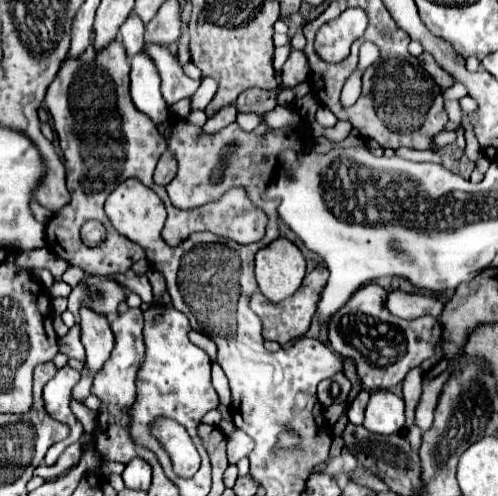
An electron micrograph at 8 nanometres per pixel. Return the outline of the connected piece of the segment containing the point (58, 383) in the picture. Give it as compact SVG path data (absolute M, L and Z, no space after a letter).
M64 365L62 369L58 369L56 377L50 379L44 387L44 403L46 403L46 411L62 421L62 423L68 423L70 425L70 435L60 441L58 445L52 445L44 457L44 463L46 465L54 465L58 455L68 447L72 445L74 441L78 441L78 437L82 435L82 423L74 417L74 413L70 411L70 393L72 393L72 387L78 383L80 379L80 373L74 371L70 365Z

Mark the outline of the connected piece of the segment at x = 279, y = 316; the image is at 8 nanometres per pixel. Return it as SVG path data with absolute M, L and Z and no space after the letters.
M318 265L316 269L312 269L312 271L304 277L304 281L302 281L298 293L294 293L294 297L288 297L286 301L272 303L272 301L268 301L260 291L254 293L252 299L250 299L250 307L252 307L252 311L262 319L264 339L276 341L276 343L280 343L280 345L288 345L288 343L292 343L292 341L304 337L306 331L308 331L308 327L310 327L312 315L314 315L314 311L316 311L316 303L318 303L318 299L320 299L320 291L322 291L324 285L326 285L326 279L328 279L328 269L326 269L324 265Z

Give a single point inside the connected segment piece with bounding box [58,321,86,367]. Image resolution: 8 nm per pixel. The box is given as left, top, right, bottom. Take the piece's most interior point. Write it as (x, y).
(70, 345)

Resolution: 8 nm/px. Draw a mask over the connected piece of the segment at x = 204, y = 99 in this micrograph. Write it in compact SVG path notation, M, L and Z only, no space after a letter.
M204 79L198 91L192 95L192 109L206 109L206 105L212 101L214 93L218 89L218 83L214 79Z

